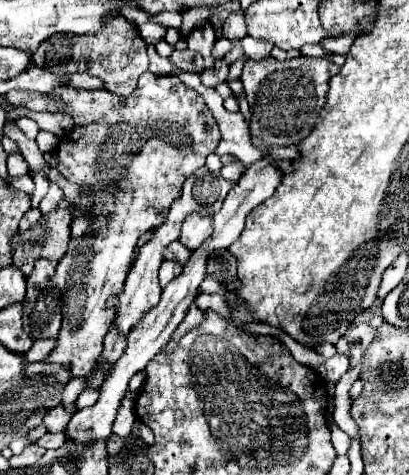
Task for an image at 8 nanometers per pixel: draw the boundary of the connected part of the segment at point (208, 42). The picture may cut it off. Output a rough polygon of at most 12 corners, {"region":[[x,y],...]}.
{"region":[[210,22],[188,34],[188,48],[204,56],[206,68],[214,66],[210,56],[216,36]]}

